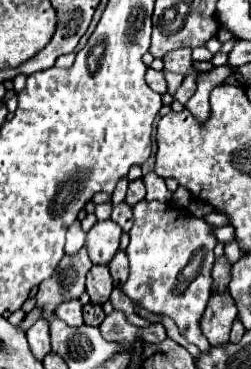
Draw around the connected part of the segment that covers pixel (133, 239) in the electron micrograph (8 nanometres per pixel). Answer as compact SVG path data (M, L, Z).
M138 202L134 208L134 226L128 232L130 234L130 244L126 248L128 260L130 260L130 276L128 282L122 286L122 292L134 302L140 304L142 308L154 312L154 314L166 314L170 316L182 336L196 344L200 348L200 352L208 352L210 350L210 342L204 338L202 330L200 330L200 314L204 312L210 294L212 294L212 264L214 264L214 246L216 246L216 238L212 236L212 226L206 224L202 218L190 216L186 210L178 210L172 204L164 204L164 202Z

